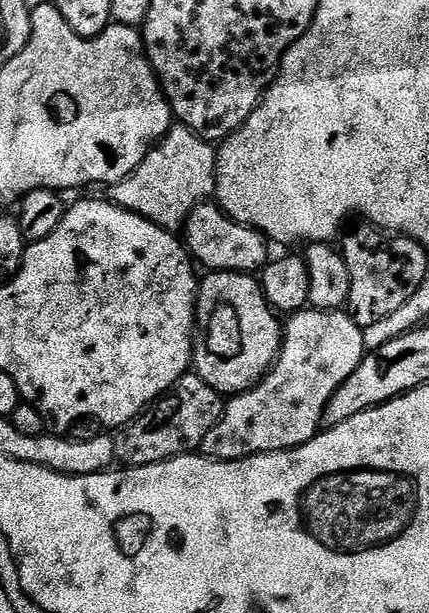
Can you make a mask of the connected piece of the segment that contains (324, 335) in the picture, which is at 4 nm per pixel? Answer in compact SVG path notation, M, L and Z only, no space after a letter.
M311 243L305 247L302 254L306 263L309 278L309 305L312 308L300 310L291 315L283 327L282 349L271 371L262 381L242 394L235 394L226 403L226 410L222 418L204 436L200 450L205 457L216 462L235 462L241 458L251 458L257 454L275 454L281 450L296 450L308 440L320 433L322 413L328 400L337 392L344 382L359 367L366 355L363 344L363 329L358 327L353 318L342 312L328 312L342 305L350 299L351 282L348 280L346 262L339 251L331 249L327 243Z

